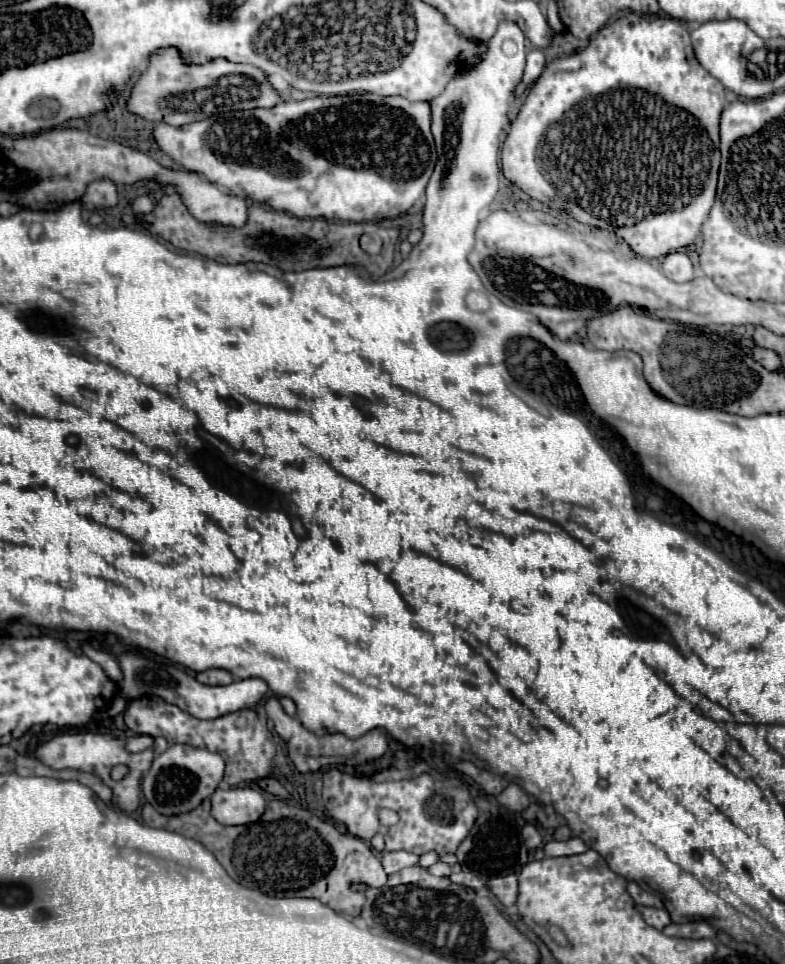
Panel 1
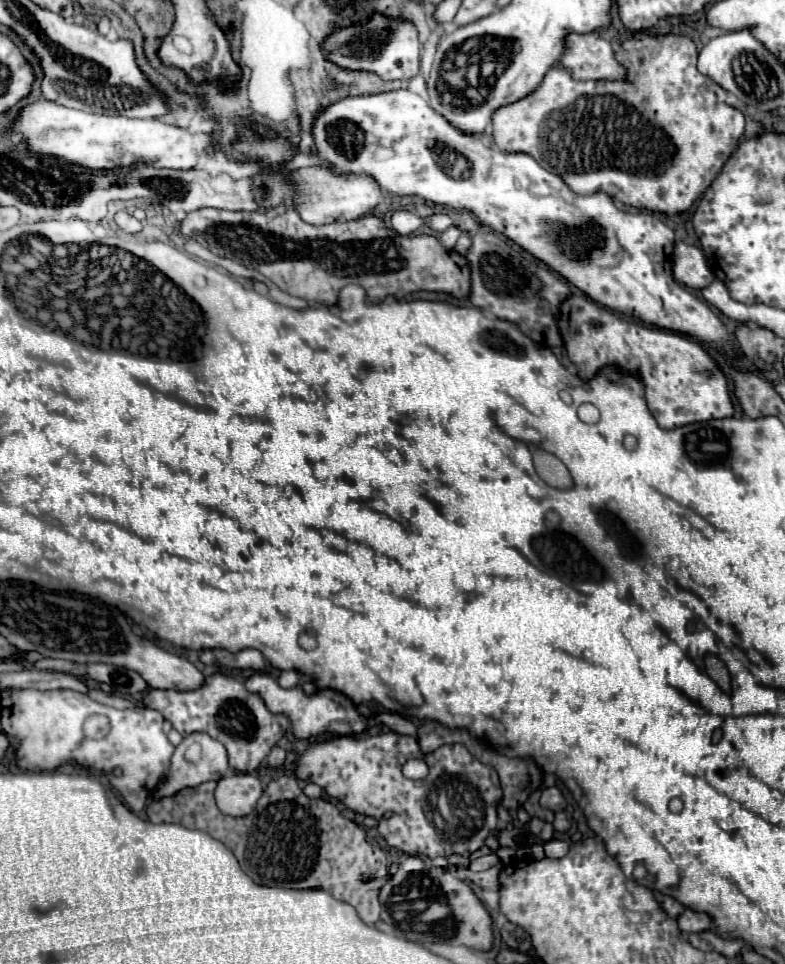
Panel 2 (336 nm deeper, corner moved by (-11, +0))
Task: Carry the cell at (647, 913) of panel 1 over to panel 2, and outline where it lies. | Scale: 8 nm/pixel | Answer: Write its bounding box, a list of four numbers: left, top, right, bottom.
[677,909,711,933]

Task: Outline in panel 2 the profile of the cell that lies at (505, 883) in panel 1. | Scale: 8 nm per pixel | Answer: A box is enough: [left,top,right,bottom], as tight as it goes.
[467,863,501,891]

